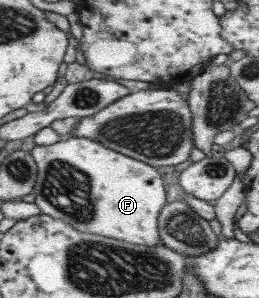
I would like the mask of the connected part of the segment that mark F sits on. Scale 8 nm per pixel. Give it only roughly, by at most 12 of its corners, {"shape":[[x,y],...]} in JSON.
{"shape":[[95,140],[36,145],[40,213],[160,245],[157,167]]}

